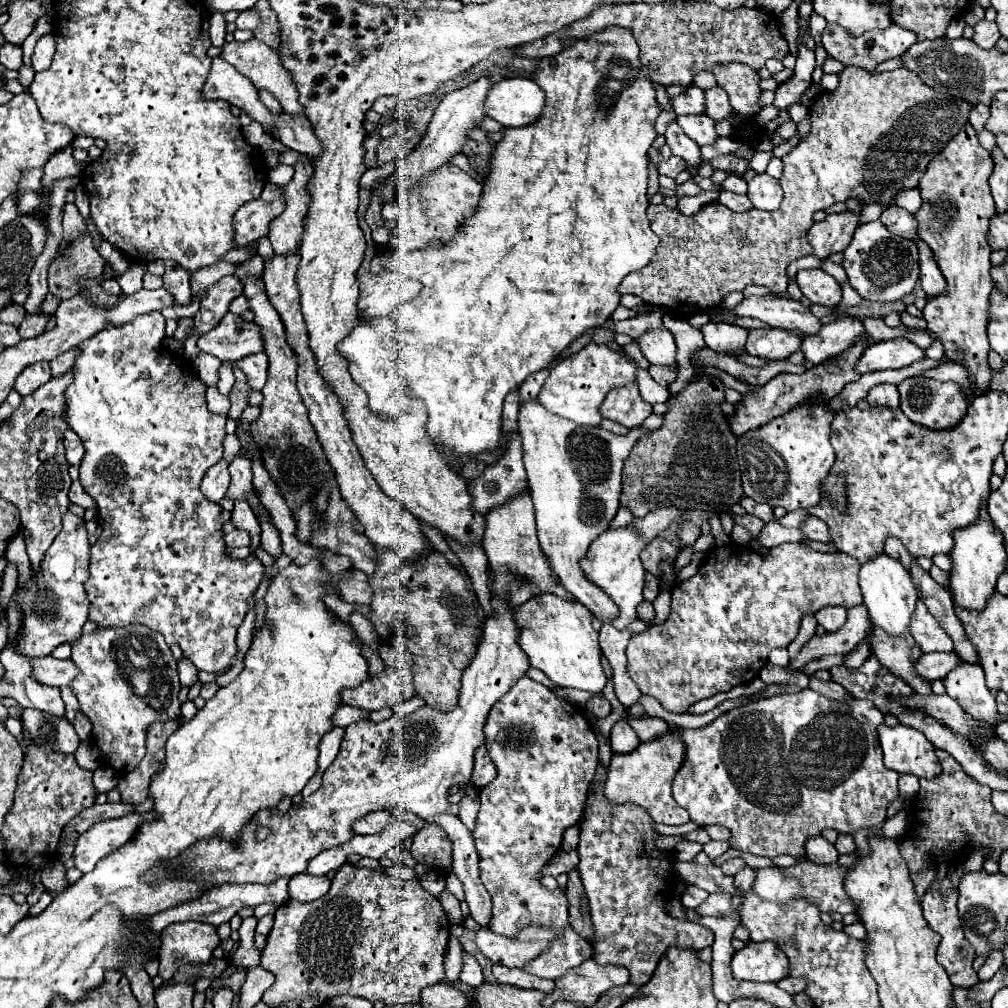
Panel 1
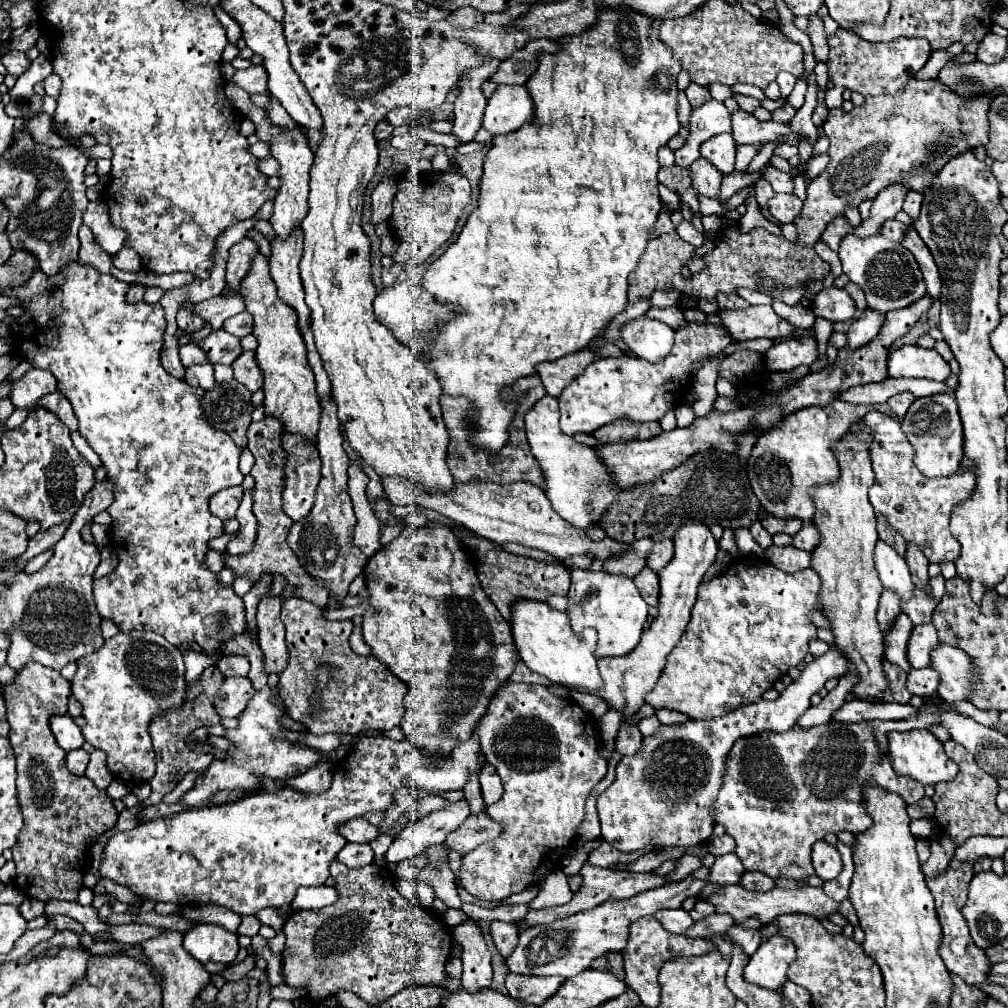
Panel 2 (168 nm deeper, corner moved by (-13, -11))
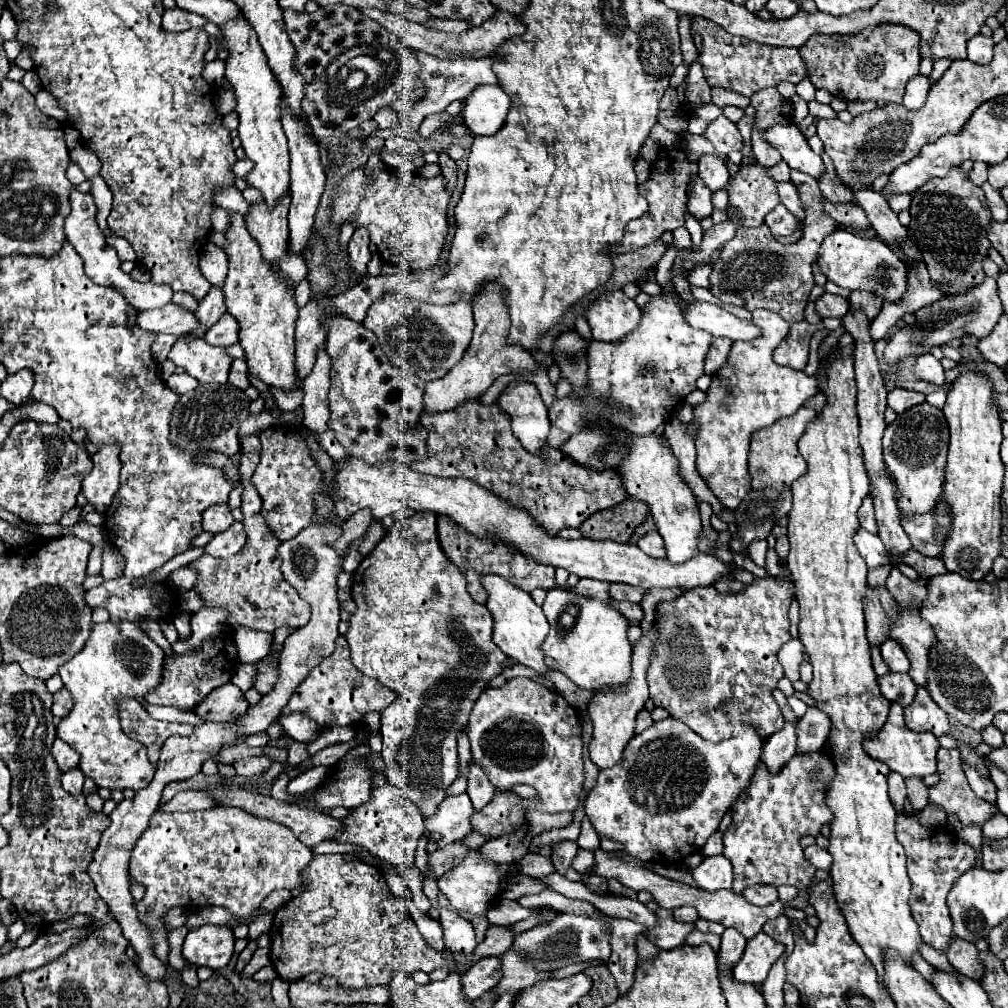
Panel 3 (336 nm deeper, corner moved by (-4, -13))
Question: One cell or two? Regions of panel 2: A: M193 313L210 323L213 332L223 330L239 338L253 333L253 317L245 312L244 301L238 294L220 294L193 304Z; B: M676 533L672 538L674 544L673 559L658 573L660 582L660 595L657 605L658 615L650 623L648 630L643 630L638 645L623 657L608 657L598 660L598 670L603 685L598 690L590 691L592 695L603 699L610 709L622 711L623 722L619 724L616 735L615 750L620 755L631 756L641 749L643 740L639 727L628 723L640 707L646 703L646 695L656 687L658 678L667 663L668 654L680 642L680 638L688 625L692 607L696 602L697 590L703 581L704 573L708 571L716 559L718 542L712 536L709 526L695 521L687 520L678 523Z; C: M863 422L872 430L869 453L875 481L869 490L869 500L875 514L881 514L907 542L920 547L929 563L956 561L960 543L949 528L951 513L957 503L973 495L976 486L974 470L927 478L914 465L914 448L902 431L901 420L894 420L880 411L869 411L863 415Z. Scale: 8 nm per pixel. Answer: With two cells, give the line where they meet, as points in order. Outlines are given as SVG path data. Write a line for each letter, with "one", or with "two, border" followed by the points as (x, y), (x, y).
A: two, border (244, 312), (238, 312), (230, 316), (222, 324), (223, 329)
B: one
C: one

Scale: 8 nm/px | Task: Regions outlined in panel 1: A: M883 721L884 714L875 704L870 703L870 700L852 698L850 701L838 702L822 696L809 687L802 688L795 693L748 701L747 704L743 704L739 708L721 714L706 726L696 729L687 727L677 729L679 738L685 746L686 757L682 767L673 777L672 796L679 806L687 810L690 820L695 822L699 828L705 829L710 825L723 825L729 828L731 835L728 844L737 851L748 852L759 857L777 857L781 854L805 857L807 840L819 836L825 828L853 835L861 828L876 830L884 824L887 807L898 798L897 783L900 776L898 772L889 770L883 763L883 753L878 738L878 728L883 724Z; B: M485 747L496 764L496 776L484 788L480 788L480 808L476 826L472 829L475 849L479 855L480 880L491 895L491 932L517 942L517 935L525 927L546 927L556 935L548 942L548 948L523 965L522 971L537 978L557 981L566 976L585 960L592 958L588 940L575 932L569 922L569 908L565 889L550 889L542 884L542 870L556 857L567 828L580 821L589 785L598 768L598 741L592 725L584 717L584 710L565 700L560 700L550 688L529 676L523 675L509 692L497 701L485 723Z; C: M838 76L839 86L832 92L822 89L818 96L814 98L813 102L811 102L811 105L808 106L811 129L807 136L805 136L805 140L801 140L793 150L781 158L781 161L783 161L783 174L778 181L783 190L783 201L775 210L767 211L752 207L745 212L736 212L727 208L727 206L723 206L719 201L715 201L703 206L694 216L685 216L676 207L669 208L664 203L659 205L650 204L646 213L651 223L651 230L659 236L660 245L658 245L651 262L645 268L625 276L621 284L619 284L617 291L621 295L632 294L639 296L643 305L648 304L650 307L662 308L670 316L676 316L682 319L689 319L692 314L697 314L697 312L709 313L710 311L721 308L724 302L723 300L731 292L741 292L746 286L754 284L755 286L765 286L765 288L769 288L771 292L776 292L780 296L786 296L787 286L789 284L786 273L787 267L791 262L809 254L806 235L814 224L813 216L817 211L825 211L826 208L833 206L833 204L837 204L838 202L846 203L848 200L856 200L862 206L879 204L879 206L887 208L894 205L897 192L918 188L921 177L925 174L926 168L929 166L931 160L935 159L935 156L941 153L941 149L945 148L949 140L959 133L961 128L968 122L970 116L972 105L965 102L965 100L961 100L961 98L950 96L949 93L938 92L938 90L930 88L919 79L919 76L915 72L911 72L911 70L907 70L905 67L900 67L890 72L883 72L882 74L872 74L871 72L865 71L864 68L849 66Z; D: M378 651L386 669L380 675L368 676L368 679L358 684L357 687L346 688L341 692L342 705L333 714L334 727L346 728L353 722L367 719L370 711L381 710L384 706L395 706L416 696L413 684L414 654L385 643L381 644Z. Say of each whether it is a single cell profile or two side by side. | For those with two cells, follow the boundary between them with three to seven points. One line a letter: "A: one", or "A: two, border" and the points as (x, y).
A: one
B: one
C: one
D: two, border (342, 704), (347, 703), (369, 711)

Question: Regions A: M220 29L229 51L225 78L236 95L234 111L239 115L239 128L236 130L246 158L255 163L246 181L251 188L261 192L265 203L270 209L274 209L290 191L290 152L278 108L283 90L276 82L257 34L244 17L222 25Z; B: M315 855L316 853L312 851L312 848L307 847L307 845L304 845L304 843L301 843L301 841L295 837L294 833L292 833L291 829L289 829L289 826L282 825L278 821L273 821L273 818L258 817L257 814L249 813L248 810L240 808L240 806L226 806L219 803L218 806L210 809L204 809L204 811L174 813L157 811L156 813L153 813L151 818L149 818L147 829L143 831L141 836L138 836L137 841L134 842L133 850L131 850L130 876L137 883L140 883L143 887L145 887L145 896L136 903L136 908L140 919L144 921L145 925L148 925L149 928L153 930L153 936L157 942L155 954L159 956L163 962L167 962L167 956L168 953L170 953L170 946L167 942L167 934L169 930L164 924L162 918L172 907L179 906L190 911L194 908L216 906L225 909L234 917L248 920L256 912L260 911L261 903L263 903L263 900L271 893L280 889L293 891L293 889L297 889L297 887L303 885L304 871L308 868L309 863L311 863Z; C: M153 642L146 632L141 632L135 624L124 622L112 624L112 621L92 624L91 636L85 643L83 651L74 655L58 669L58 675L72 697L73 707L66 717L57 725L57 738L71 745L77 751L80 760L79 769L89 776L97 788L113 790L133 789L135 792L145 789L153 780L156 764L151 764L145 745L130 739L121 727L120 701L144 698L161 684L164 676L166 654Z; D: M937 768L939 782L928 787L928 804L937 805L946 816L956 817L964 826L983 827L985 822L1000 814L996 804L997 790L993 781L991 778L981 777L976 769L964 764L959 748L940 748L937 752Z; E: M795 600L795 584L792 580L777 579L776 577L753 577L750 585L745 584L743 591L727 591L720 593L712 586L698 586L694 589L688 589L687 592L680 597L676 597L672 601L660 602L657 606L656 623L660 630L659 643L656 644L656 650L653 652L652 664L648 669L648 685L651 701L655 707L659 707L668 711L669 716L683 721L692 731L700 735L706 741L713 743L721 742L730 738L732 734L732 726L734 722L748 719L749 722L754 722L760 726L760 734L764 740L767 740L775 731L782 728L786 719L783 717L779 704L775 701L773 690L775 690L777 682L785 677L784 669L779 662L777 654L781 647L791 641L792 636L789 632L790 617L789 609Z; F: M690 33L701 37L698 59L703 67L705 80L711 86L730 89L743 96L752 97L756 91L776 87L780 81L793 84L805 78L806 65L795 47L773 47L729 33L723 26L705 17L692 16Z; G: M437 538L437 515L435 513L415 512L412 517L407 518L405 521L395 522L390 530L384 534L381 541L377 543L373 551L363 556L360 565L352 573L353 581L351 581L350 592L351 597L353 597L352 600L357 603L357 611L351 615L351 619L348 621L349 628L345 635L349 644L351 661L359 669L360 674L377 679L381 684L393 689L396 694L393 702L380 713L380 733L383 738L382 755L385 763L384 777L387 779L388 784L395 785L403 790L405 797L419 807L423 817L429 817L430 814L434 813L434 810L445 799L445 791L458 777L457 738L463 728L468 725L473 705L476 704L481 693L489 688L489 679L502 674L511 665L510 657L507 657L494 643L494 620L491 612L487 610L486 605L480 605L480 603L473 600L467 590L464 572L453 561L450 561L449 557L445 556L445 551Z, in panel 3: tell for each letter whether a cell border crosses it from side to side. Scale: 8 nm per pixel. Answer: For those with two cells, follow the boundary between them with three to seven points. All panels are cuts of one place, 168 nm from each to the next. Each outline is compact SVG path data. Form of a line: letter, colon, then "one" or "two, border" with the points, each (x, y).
A: one
B: one
C: one
D: two, border (964, 764), (965, 775), (971, 790), (981, 799), (995, 804)
E: one
F: one
G: one

